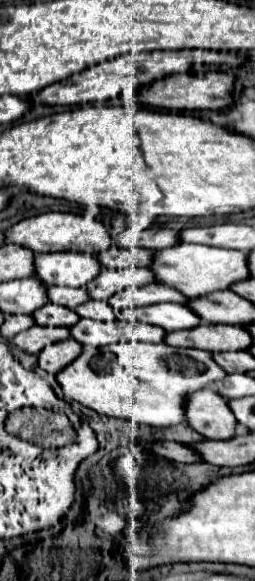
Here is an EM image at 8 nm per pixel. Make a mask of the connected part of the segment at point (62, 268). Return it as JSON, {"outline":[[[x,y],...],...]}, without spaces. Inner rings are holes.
{"outline":[[[57,251],[57,253],[39,253],[35,257],[37,277],[43,283],[51,285],[67,285],[67,287],[85,287],[91,283],[101,271],[103,265],[91,253],[77,251]]]}

